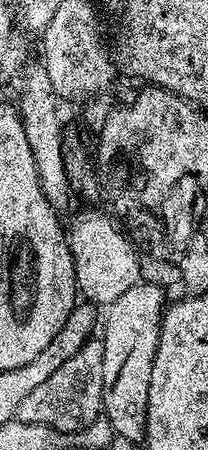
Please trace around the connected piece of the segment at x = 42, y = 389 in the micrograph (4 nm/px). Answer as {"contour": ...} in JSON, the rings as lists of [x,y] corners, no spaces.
{"contour":[[[101,339],[86,341],[79,352],[71,355],[67,363],[63,363],[63,367],[55,370],[45,382],[39,383],[39,387],[35,387],[35,391],[31,391],[31,395],[27,395],[27,399],[19,403],[16,420],[28,424],[45,424],[55,431],[67,430],[73,433],[79,432],[83,425],[91,424],[102,408],[103,347]]]}

